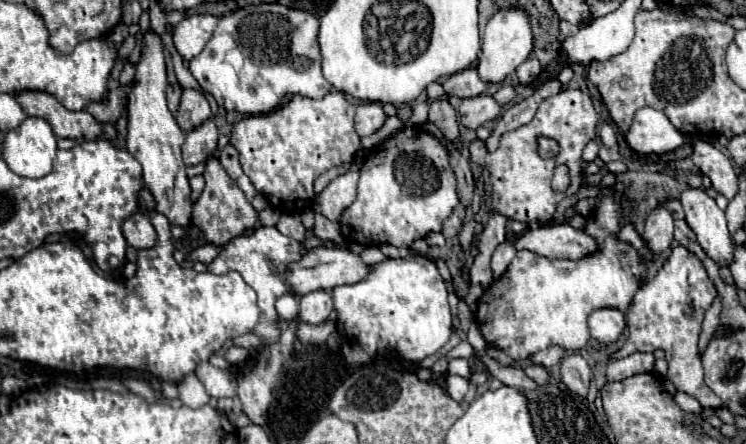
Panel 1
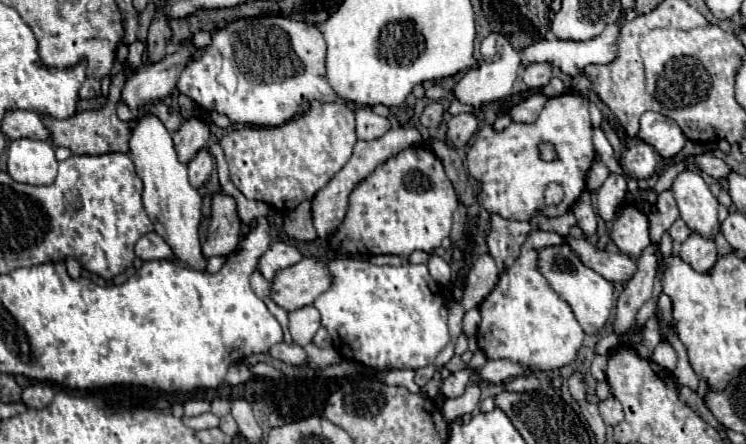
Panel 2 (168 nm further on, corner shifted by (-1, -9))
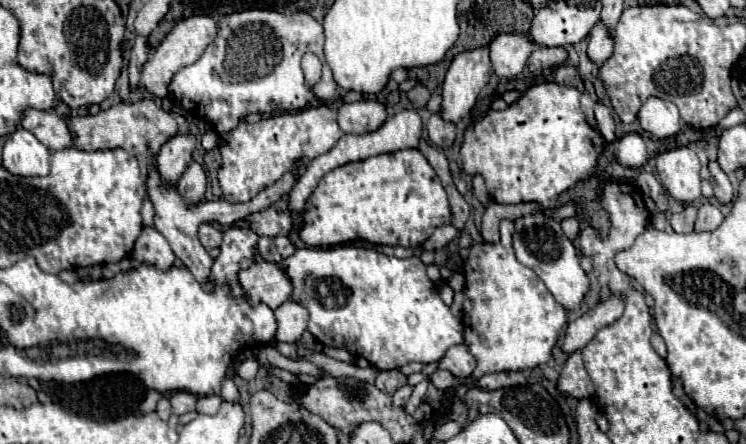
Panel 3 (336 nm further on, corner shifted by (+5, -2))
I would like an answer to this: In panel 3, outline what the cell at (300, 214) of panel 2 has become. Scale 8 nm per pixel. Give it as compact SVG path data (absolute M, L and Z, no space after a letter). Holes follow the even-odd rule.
M286 196L270 208L246 216L246 222L250 224L250 230L258 236L288 236L292 228L292 218L286 208Z

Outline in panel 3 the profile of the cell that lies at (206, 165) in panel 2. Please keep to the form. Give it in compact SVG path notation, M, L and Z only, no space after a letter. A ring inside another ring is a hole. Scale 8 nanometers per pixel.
M192 162L186 172L182 174L182 178L176 184L178 194L182 196L182 200L188 204L188 208L192 208L194 204L198 204L204 194L206 194L206 174L204 168L198 162Z

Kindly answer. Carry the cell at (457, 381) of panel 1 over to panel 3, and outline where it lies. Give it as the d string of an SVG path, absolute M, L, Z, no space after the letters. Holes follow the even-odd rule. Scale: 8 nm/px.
M434 370L434 374L430 376L430 380L432 380L432 384L438 388L438 390L448 390L450 386L452 386L452 382L454 382L454 376L448 372L448 370Z

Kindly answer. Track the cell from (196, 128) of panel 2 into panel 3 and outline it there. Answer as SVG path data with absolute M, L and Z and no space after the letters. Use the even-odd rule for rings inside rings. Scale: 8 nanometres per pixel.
M176 134L160 148L156 162L158 162L160 180L164 184L176 186L178 178L182 176L188 162L192 160L194 146L196 146L196 140L192 134Z

